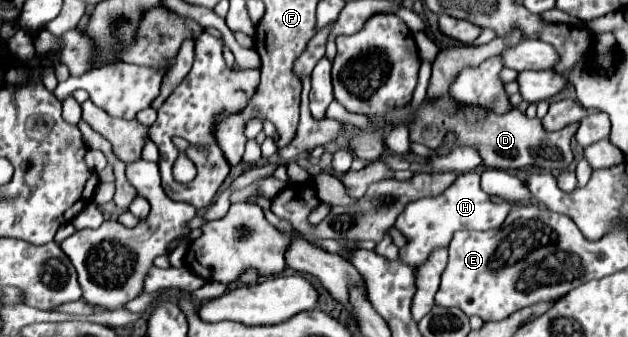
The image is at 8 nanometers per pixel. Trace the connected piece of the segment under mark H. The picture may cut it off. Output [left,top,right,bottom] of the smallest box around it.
[394,173,512,268]

